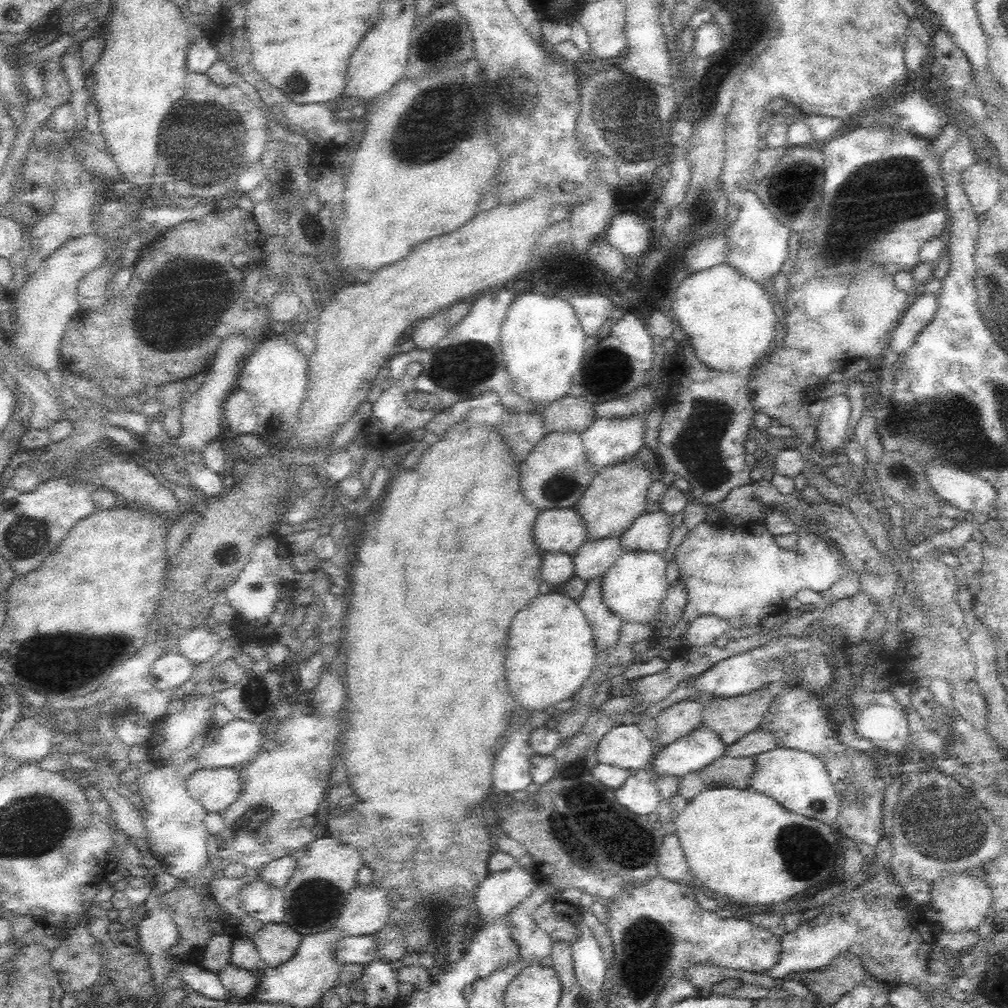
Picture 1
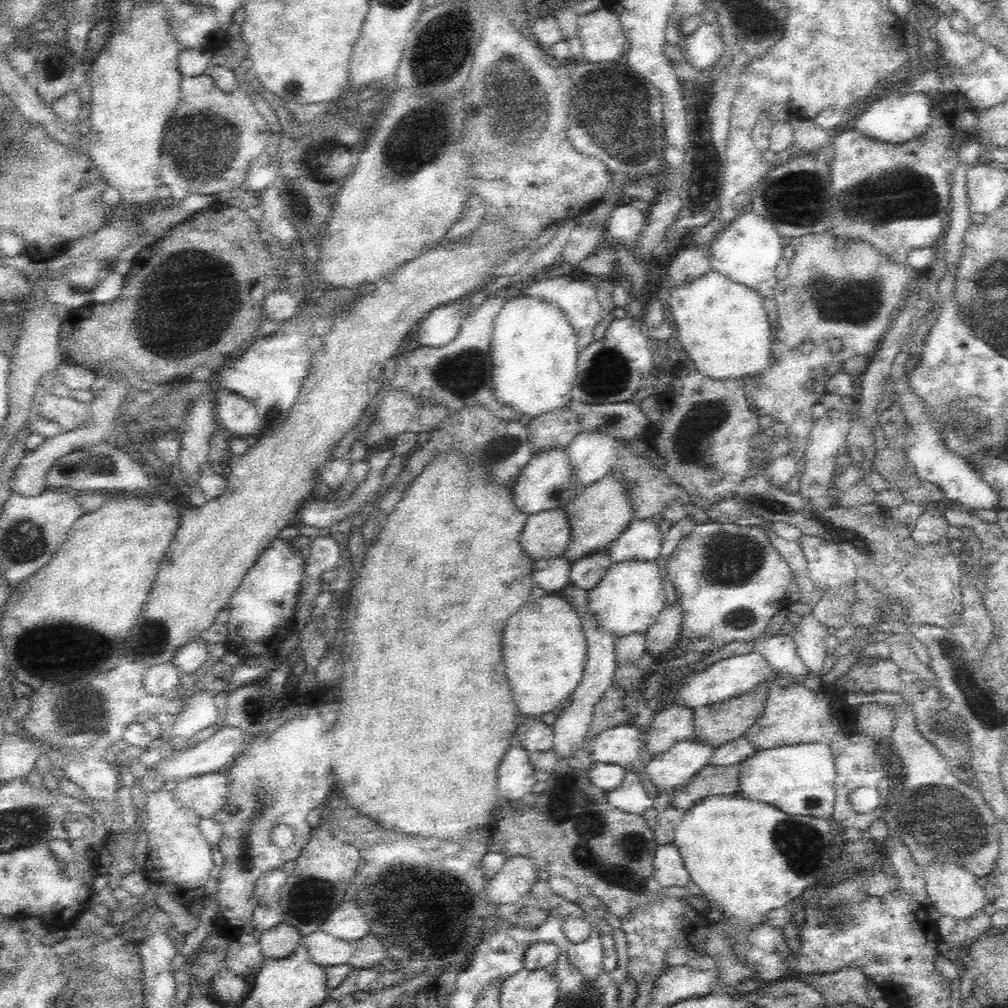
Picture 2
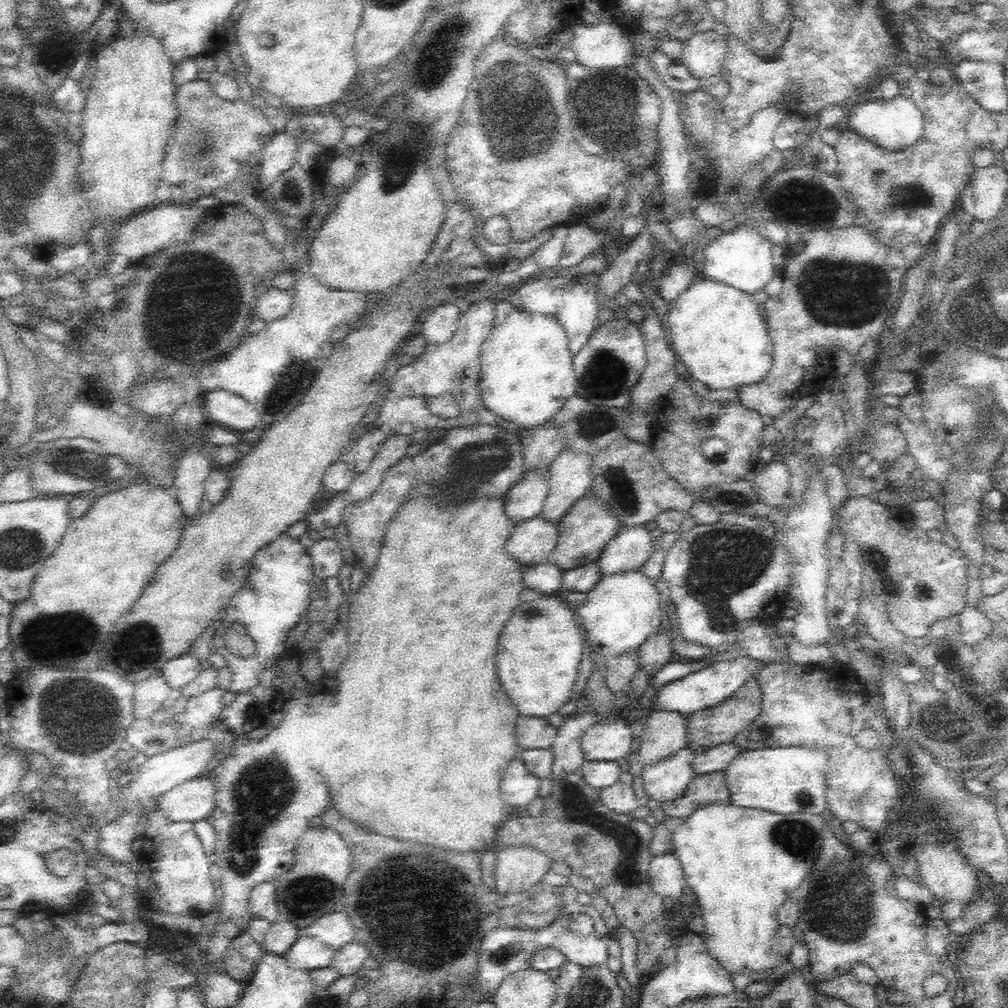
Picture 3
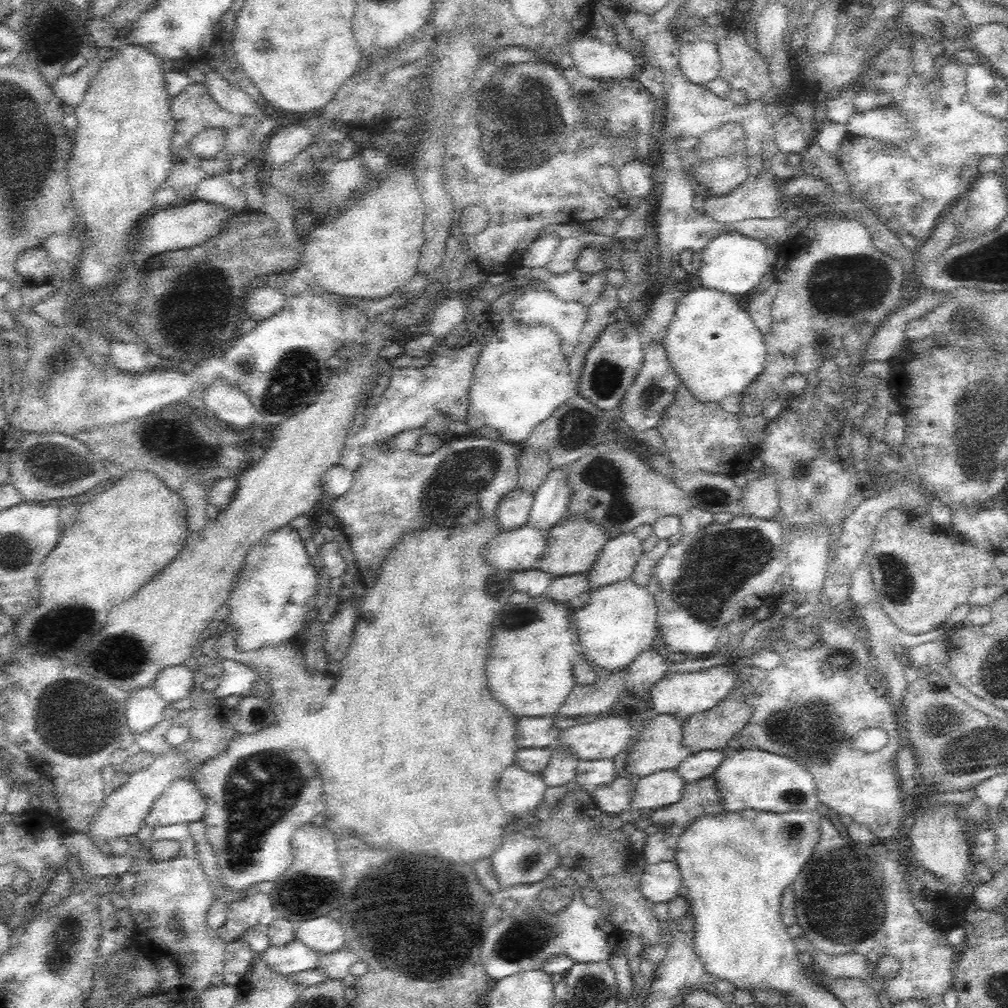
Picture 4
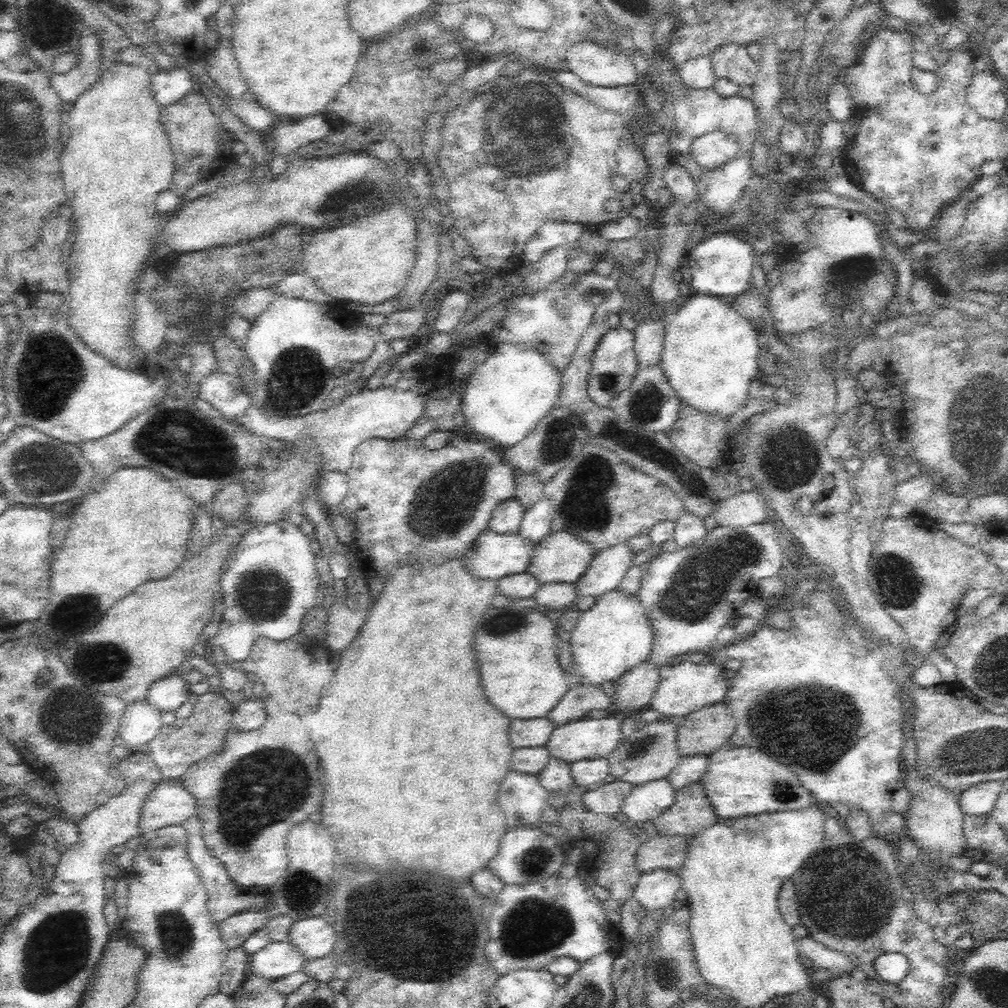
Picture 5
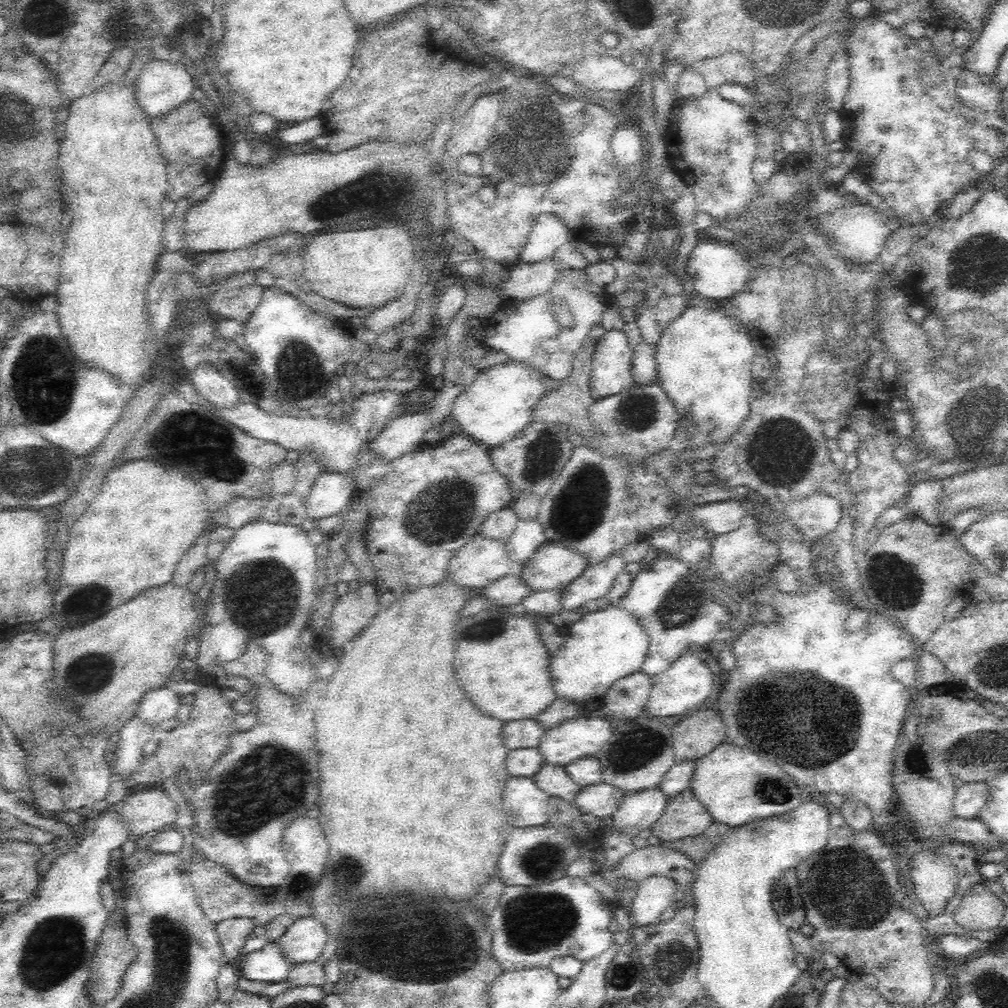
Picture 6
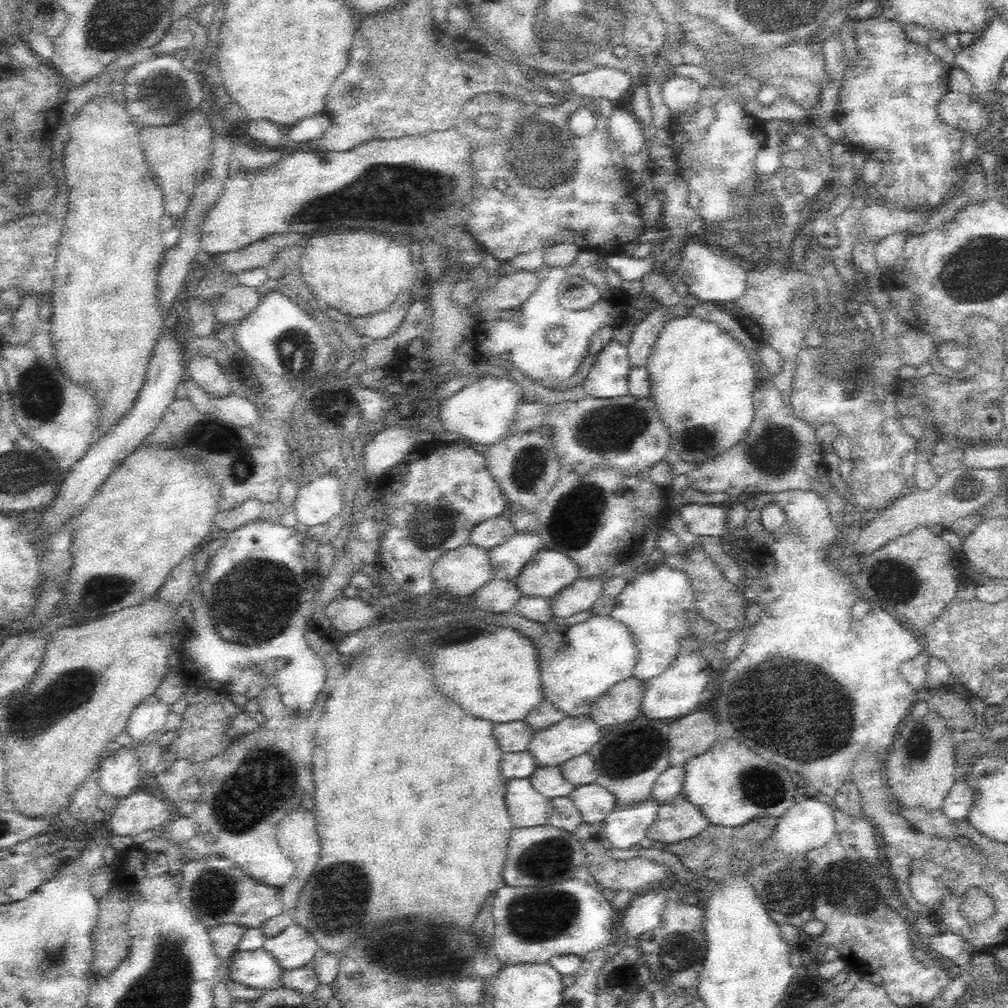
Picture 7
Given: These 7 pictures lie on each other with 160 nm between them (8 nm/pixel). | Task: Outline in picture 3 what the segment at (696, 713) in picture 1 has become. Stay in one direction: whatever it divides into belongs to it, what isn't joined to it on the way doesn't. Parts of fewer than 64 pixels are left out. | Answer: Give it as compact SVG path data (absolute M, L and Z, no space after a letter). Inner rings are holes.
M651 710L645 714L645 724L641 736L640 749L632 760L640 760L642 766L655 765L665 758L673 757L682 749L688 748L686 717L682 713Z

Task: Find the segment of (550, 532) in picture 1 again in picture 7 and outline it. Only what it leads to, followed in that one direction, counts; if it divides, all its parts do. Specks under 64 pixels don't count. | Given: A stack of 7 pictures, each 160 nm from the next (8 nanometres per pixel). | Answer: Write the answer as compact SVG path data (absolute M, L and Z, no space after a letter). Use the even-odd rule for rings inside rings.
M472 544L448 550L432 568L436 590L451 599L470 596L482 589L492 578L489 552Z

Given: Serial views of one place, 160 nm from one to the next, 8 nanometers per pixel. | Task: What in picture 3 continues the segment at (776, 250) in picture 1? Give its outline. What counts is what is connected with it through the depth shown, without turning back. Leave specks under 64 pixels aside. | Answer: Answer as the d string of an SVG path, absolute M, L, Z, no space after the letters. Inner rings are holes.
M742 224L732 232L712 234L703 243L704 266L701 274L706 278L734 286L744 292L758 292L777 275L777 268L772 265L772 245L770 239L760 234L760 231L750 224Z

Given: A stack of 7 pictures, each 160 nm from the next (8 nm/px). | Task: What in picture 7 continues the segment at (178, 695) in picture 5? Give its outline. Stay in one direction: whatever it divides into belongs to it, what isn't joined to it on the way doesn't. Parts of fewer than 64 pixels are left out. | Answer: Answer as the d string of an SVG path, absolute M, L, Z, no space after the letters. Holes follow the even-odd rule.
M156 695L149 696L130 713L126 722L126 733L134 740L134 744L152 735L164 736L164 724L171 709Z

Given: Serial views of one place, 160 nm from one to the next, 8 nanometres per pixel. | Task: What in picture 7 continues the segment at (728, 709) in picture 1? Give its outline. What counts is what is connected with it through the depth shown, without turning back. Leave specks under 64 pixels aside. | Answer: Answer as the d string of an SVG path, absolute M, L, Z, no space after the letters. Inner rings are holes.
M694 710L672 722L668 732L670 767L684 766L691 758L704 754L717 738L717 719L710 712Z

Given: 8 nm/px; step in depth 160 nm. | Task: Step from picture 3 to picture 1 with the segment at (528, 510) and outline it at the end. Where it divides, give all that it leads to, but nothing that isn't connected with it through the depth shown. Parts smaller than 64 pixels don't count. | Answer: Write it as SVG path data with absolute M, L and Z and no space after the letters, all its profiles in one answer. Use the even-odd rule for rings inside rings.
M556 431L542 438L520 463L520 489L524 497L540 511L573 508L576 501L586 492L594 474L596 471L584 451L584 441L580 433Z

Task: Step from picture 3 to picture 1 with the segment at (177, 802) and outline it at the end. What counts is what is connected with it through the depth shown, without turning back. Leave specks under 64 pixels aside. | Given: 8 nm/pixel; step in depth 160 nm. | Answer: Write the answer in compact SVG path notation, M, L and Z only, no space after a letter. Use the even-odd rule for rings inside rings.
M198 768L186 780L190 797L202 803L209 814L220 813L240 796L238 768Z

